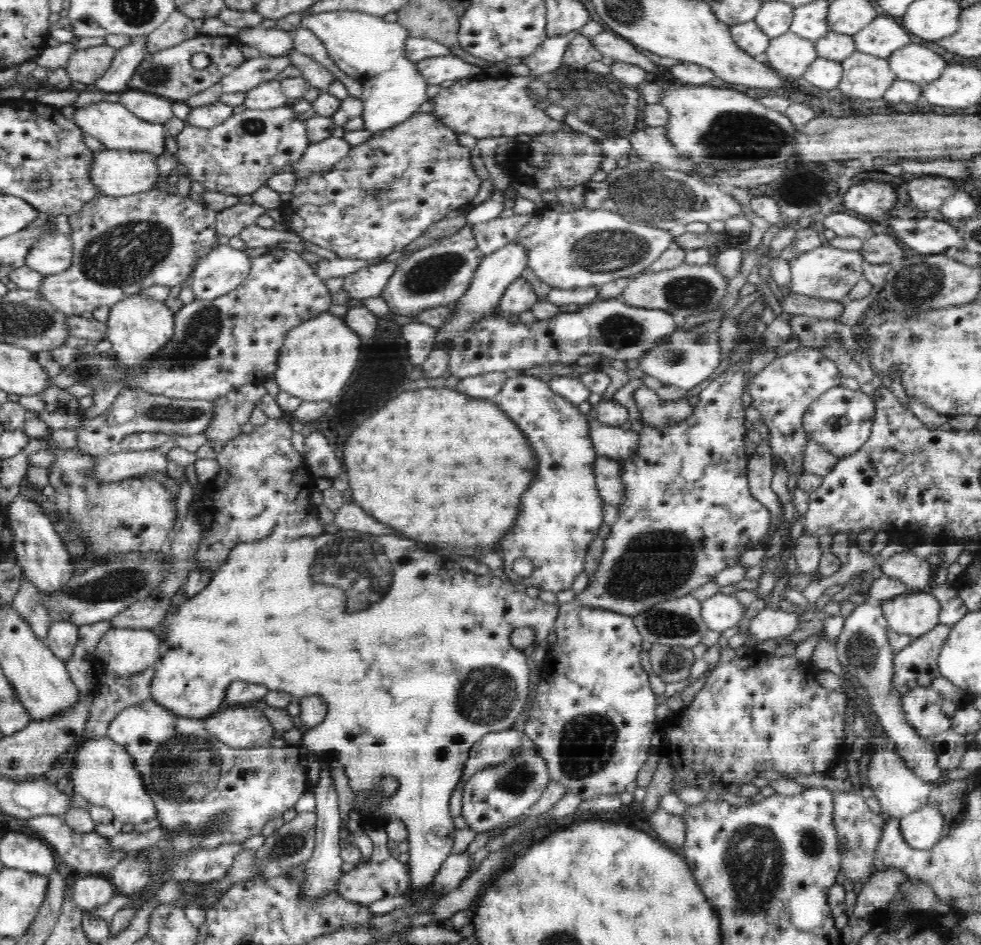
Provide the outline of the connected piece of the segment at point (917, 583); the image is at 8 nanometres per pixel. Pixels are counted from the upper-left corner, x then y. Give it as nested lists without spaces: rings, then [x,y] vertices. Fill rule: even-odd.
[[[910,550],[896,553],[886,560],[882,560],[880,566],[882,574],[903,582],[909,591],[921,591],[928,586],[932,576],[932,565]]]

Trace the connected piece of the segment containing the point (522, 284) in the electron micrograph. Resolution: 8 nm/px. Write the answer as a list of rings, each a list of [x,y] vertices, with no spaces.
[[[522,276],[514,279],[512,284],[508,284],[506,292],[500,300],[500,307],[497,314],[508,314],[508,316],[518,316],[522,312],[532,311],[540,298],[532,289],[532,285]]]

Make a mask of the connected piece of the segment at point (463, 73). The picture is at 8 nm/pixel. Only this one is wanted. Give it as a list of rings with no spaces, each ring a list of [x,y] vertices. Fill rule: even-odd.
[[[456,55],[424,58],[416,62],[416,67],[428,84],[442,84],[446,80],[459,80],[474,77],[482,72],[482,68],[465,62]]]

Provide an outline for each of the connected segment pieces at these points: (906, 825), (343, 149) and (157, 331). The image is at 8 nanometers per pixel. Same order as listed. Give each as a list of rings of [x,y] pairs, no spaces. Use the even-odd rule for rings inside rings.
[[[924,804],[922,808],[904,815],[900,818],[900,832],[903,834],[904,841],[916,850],[930,849],[935,846],[942,836],[942,829],[946,826],[942,814],[933,804]]]
[[[328,137],[320,142],[309,142],[301,160],[294,164],[298,181],[304,177],[329,171],[336,162],[348,156],[352,145],[343,138]]]
[[[136,293],[122,298],[115,306],[110,307],[110,316],[105,322],[107,324],[107,339],[112,343],[112,355],[117,357],[126,369],[135,370],[144,366],[146,359],[150,359],[164,343],[173,336],[175,312],[164,304],[163,301],[151,300],[147,294]]]

